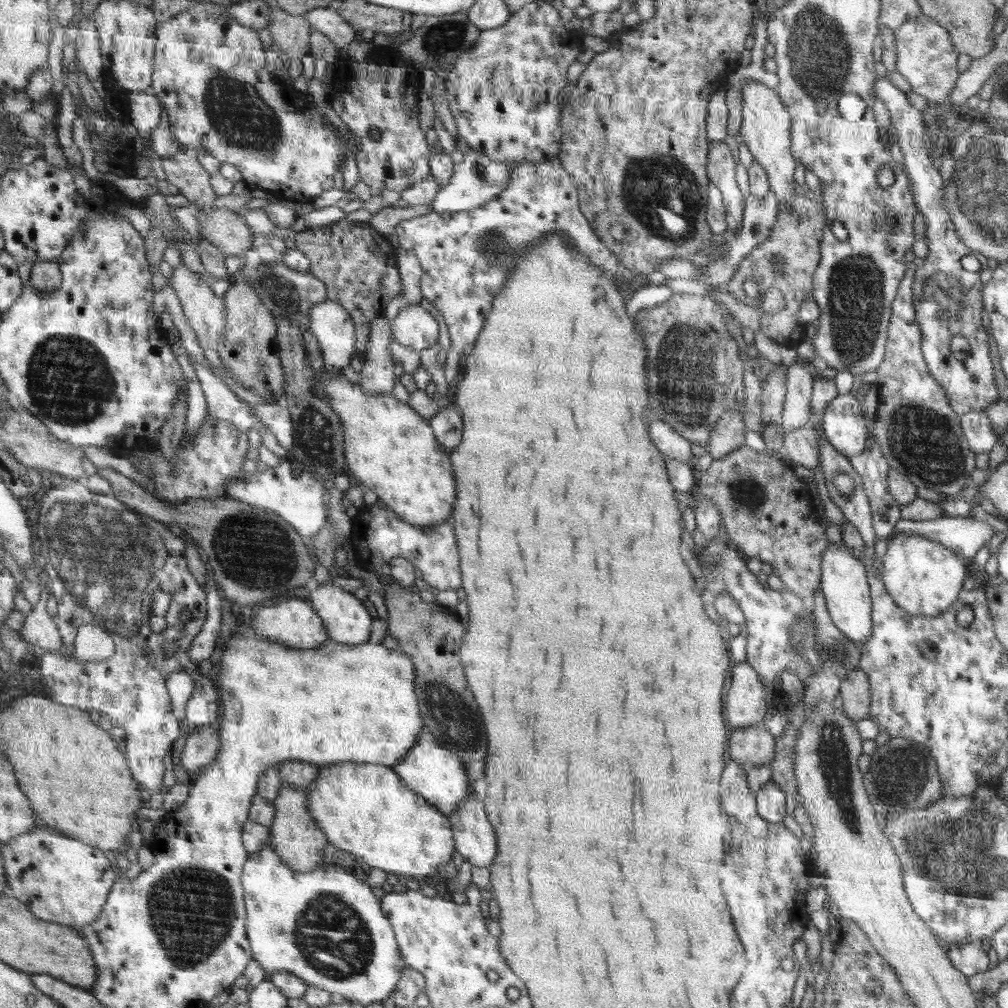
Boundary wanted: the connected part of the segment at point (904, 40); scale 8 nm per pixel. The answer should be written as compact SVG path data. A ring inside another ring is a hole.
M918 16L914 21L902 24L893 32L896 43L896 70L910 83L911 92L924 96L929 101L929 107L935 110L938 119L945 122L946 115L954 109L954 104L949 98L953 87L957 85L958 70L956 70L956 56L958 52L952 46L952 36L948 31L939 26L933 19ZM954 52L954 56L948 56Z

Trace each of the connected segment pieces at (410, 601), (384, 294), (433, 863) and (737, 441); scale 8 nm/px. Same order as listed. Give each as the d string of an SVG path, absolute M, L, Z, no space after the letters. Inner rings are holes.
M392 584L384 587L384 604L388 613L388 634L398 640L399 649L413 658L417 667L416 691L421 714L426 716L425 730L433 734L438 743L446 750L461 757L472 781L485 776L486 730L474 696L466 684L464 668L458 658L460 638L464 634L458 616L452 608L444 608L438 602L426 603L420 597L416 585L403 587Z
M346 218L338 220L337 223L328 224L315 230L309 229L306 232L296 233L296 248L300 249L304 256L310 259L309 272L318 279L322 279L326 285L326 297L338 301L351 316L355 326L358 346L356 353L361 359L369 346L370 334L372 333L373 322L385 314L387 306L394 302L401 292L401 277L399 268L394 266L392 256L392 245L386 242L384 236L380 236L369 222L351 222Z
M354 762L320 765L320 774L305 789L308 791L309 811L317 825L325 831L330 845L352 853L365 868L380 868L390 874L406 874L410 878L429 876L438 872L438 865L450 862L457 851L452 823L446 814L428 799L410 790L404 779L392 767Z
M726 411L718 418L708 446L704 448L706 451L710 451L714 460L719 460L745 445L746 431L742 411Z

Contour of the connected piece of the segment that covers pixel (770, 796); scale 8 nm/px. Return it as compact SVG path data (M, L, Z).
M770 780L754 792L757 799L757 813L771 823L782 823L786 814L786 794Z

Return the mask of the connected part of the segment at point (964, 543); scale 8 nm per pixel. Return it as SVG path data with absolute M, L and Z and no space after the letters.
M944 516L934 520L908 520L901 518L895 533L920 533L942 543L964 560L974 560L976 552L996 536L996 530L984 518L972 516Z

